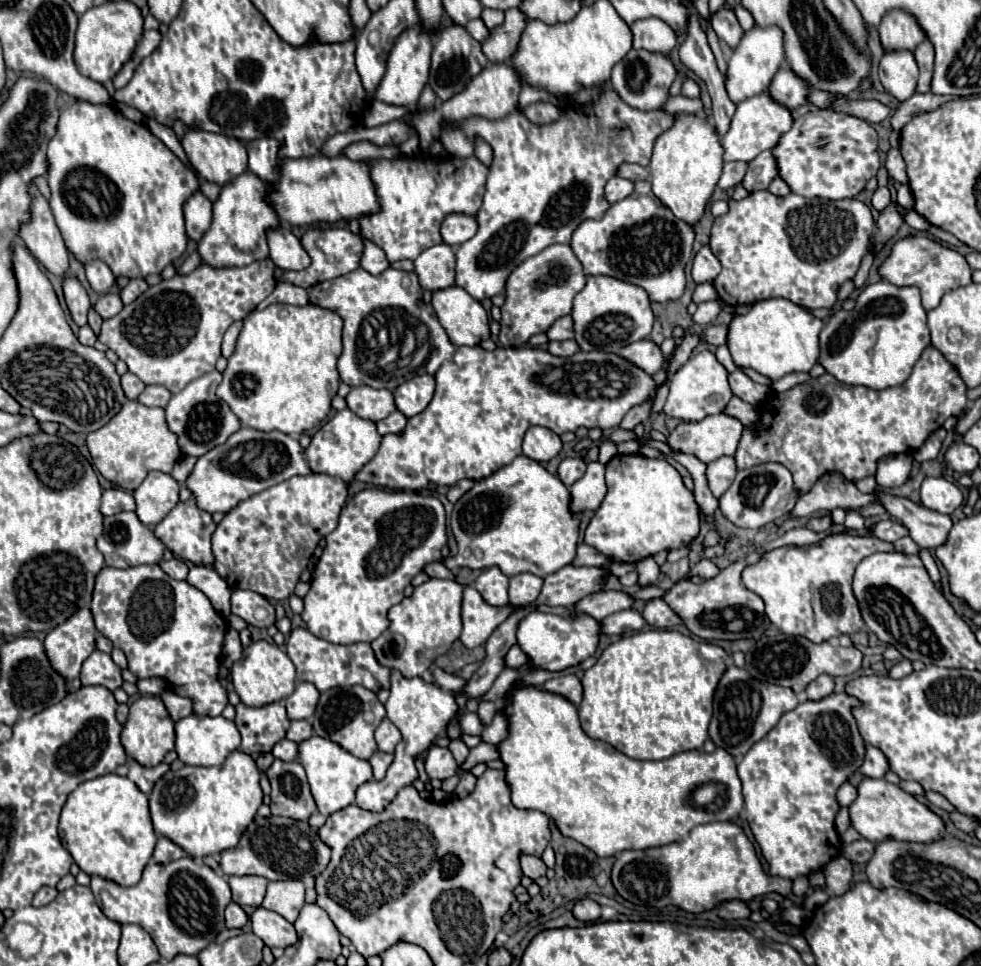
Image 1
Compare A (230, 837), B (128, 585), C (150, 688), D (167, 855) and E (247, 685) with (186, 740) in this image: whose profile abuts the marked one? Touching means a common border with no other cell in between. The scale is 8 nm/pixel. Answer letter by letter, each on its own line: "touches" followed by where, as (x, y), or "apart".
A: touches (213, 765)
B: touches (206, 715)
C: apart
D: apart
E: apart

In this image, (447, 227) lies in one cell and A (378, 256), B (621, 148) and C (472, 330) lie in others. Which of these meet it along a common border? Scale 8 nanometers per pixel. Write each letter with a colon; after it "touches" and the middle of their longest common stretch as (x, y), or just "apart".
A: apart
B: touches (472, 236)
C: apart

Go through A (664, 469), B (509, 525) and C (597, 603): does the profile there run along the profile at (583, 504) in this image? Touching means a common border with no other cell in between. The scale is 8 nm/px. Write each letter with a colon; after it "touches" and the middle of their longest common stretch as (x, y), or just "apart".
A: touches (606, 487)
B: touches (568, 504)
C: apart

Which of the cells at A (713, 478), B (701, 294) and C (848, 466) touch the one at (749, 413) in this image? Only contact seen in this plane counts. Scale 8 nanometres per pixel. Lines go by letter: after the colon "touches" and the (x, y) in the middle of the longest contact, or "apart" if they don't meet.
A: apart
B: apart
C: touches (756, 420)

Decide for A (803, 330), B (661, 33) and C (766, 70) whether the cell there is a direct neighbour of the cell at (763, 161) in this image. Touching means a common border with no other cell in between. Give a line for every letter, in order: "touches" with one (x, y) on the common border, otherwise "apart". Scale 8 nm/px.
A: apart
B: apart
C: apart

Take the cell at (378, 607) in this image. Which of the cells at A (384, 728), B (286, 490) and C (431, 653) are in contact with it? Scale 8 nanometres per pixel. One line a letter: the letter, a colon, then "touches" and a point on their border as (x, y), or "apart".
A: apart
B: touches (338, 519)
C: touches (388, 618)

